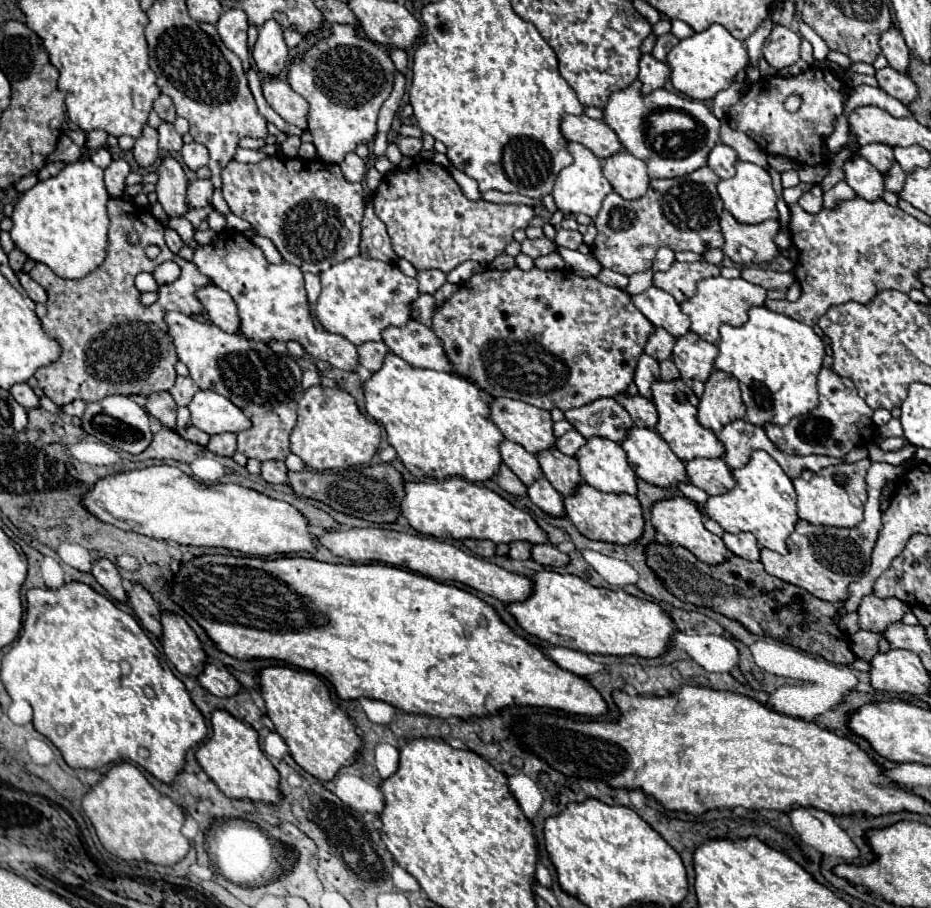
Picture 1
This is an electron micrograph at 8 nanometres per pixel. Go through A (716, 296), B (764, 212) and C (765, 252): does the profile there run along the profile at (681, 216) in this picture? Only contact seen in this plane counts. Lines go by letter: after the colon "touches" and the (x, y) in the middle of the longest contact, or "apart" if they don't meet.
A: apart
B: touches (719, 195)
C: touches (721, 230)

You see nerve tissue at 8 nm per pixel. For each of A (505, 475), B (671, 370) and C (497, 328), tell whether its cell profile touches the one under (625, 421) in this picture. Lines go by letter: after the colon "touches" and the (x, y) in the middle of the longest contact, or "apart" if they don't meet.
A: apart
B: apart
C: touches (589, 403)

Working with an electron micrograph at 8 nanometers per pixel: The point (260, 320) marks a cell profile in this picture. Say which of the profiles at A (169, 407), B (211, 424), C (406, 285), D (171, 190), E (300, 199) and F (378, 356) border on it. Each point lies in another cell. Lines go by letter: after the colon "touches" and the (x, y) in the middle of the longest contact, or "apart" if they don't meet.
A: apart
B: apart
C: touches (343, 336)
D: touches (176, 216)
E: touches (294, 265)
F: touches (358, 355)

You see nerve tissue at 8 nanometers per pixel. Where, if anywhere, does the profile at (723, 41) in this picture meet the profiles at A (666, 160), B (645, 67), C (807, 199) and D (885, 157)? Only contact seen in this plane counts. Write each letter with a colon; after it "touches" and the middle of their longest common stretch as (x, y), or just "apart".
A: touches (694, 99)
B: touches (670, 69)
C: apart
D: apart

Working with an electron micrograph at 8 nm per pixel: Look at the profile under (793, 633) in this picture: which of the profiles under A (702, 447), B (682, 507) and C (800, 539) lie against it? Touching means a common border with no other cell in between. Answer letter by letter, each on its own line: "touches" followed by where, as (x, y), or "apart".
A: apart
B: touches (697, 557)
C: touches (796, 585)

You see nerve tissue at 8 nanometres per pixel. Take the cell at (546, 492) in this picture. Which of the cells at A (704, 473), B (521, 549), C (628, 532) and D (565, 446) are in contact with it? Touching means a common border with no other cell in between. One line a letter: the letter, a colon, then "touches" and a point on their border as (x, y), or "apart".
A: apart
B: apart
C: touches (564, 506)
D: apart

